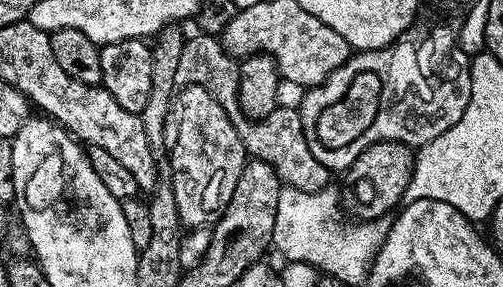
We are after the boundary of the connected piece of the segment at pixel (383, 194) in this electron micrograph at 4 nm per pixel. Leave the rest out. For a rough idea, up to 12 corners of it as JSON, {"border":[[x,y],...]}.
{"border":[[372,144],[344,171],[340,202],[360,222],[403,201],[414,154]]}

